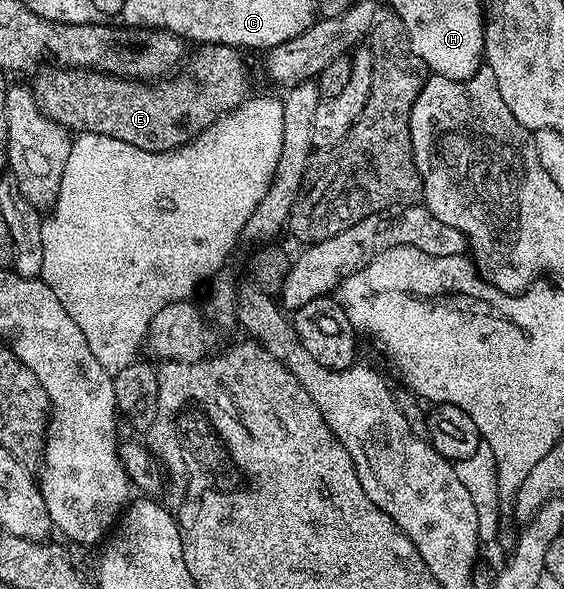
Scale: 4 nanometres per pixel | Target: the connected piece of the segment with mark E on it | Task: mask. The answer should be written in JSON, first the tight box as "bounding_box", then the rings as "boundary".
{"bounding_box":[31,44,251,153],"boundary":[[[202,44],[198,49],[201,50],[194,57],[192,54],[188,58],[189,71],[172,79],[158,79],[150,83],[134,81],[128,77],[114,77],[111,73],[98,73],[96,69],[45,67],[36,74],[38,77],[31,81],[31,88],[43,115],[74,134],[98,133],[111,139],[123,139],[123,143],[131,143],[143,151],[166,153],[169,149],[186,145],[209,125],[214,125],[219,118],[232,109],[238,109],[251,93],[249,69],[241,58],[244,57],[242,50],[231,45],[207,44]]]}

